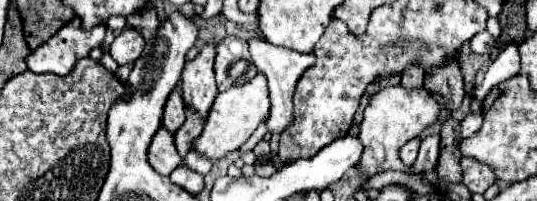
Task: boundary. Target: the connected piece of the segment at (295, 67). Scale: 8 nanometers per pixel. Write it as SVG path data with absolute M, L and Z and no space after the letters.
M252 38L248 44L250 44L250 54L252 54L256 68L268 78L268 92L270 92L270 104L272 104L270 116L266 120L268 132L280 134L292 122L292 94L294 94L296 82L302 76L302 72L306 72L310 66L316 64L316 56L314 54L290 52L288 48L278 48L274 44L268 44L264 38Z

